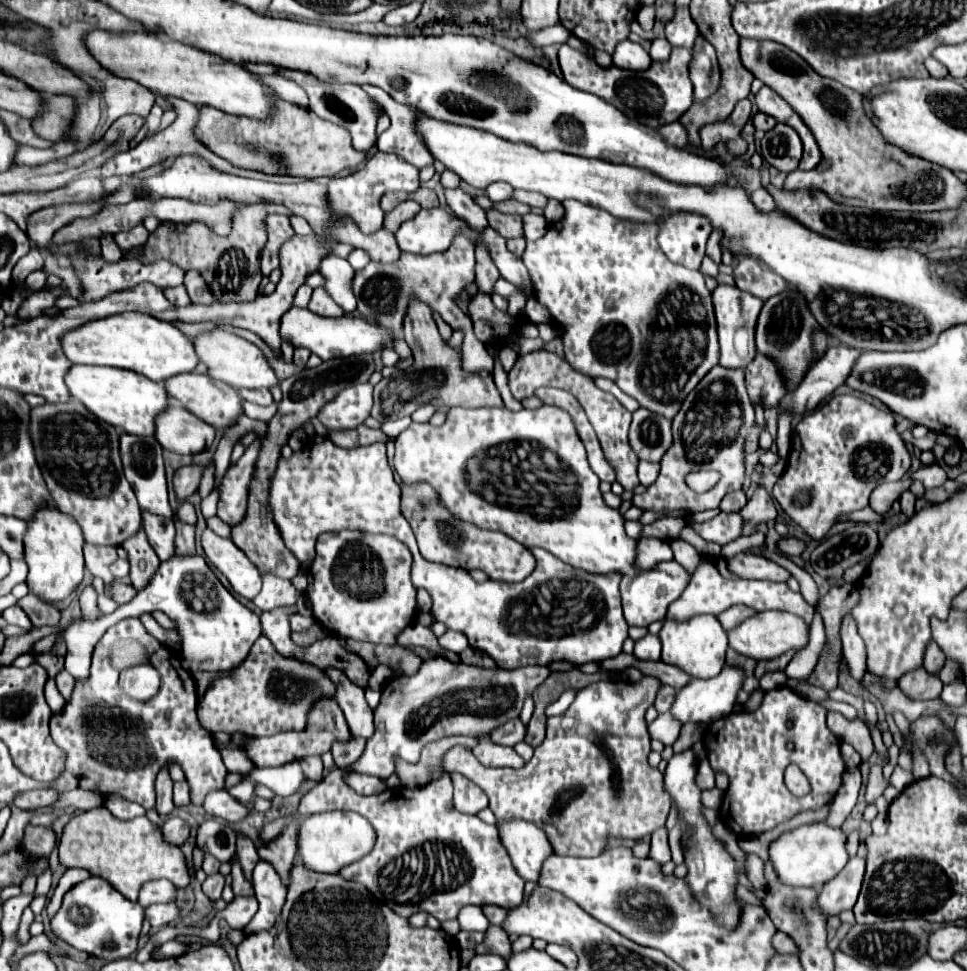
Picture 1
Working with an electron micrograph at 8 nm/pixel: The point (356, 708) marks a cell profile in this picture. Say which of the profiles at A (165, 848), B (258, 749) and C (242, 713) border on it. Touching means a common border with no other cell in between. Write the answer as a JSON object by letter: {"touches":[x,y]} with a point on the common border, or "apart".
{"A":"apart","B":{"touches":[343,714]},"C":{"touches":[333,682]}}

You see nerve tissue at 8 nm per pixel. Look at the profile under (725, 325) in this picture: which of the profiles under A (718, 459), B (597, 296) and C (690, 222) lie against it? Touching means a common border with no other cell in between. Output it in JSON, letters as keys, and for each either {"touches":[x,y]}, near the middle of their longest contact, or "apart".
{"A":{"touches":[730,368]},"B":{"touches":[716,328]},"C":"apart"}

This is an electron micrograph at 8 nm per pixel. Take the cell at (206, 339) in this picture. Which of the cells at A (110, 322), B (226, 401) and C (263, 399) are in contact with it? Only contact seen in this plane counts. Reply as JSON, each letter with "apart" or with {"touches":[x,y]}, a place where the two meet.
{"A":{"touches":[194,348]},"B":{"touches":[223,382]},"C":{"touches":[253,388]}}

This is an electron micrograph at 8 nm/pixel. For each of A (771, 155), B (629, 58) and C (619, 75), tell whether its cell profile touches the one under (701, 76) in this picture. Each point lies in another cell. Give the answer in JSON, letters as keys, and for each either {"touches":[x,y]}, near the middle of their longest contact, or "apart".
{"A":"apart","B":"apart","C":{"touches":[689,75]}}

